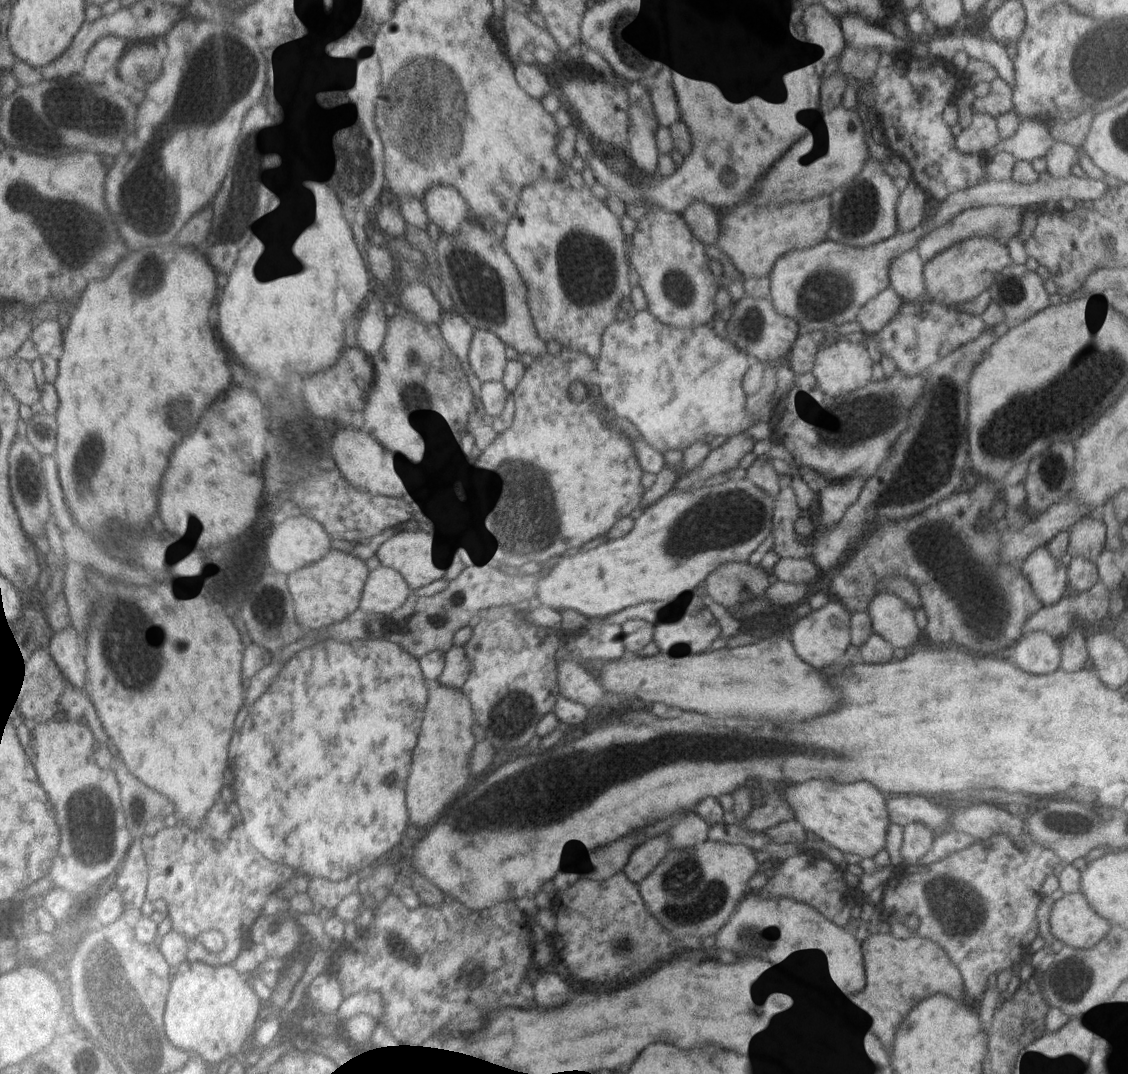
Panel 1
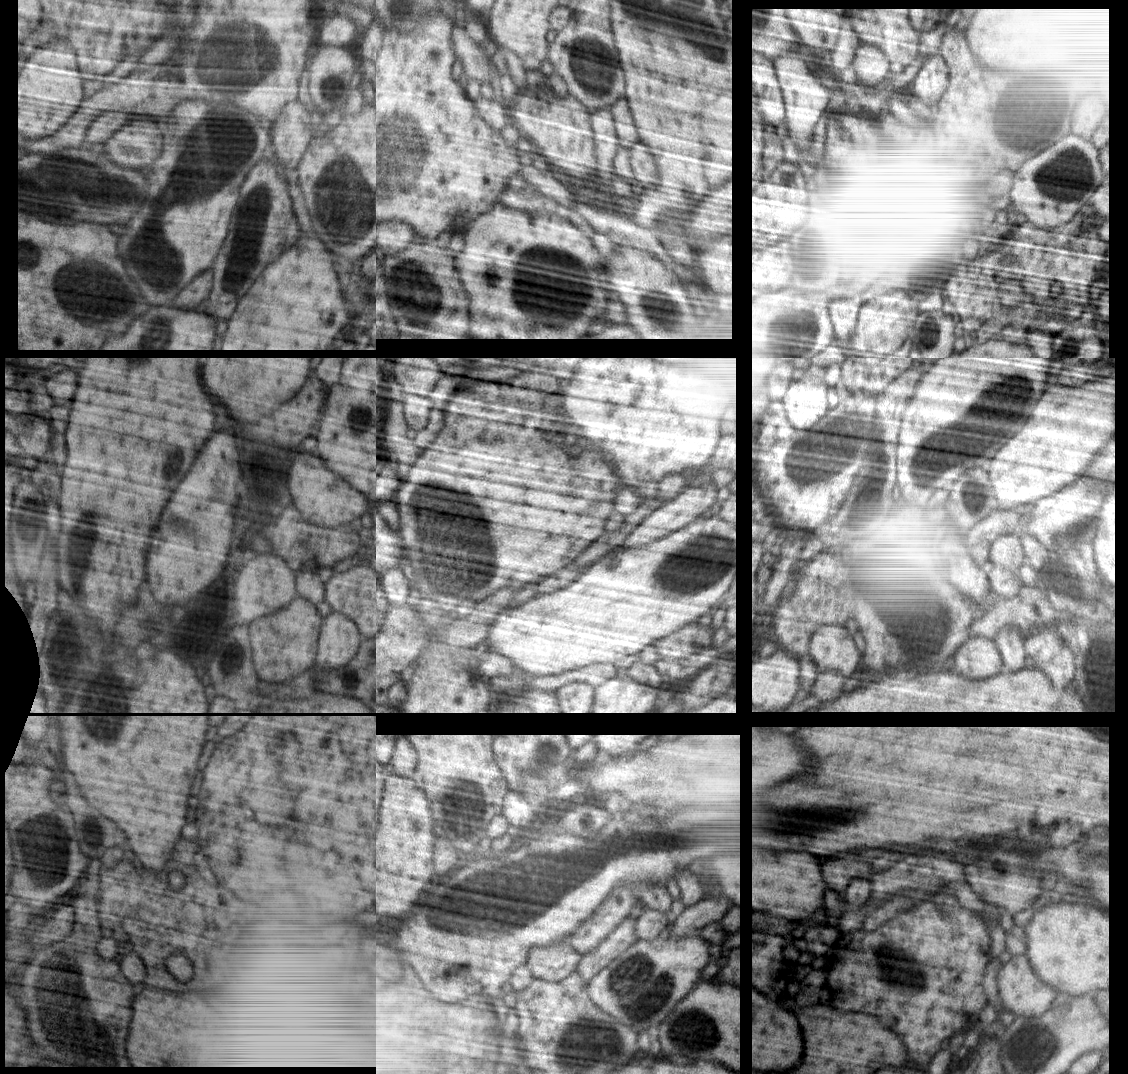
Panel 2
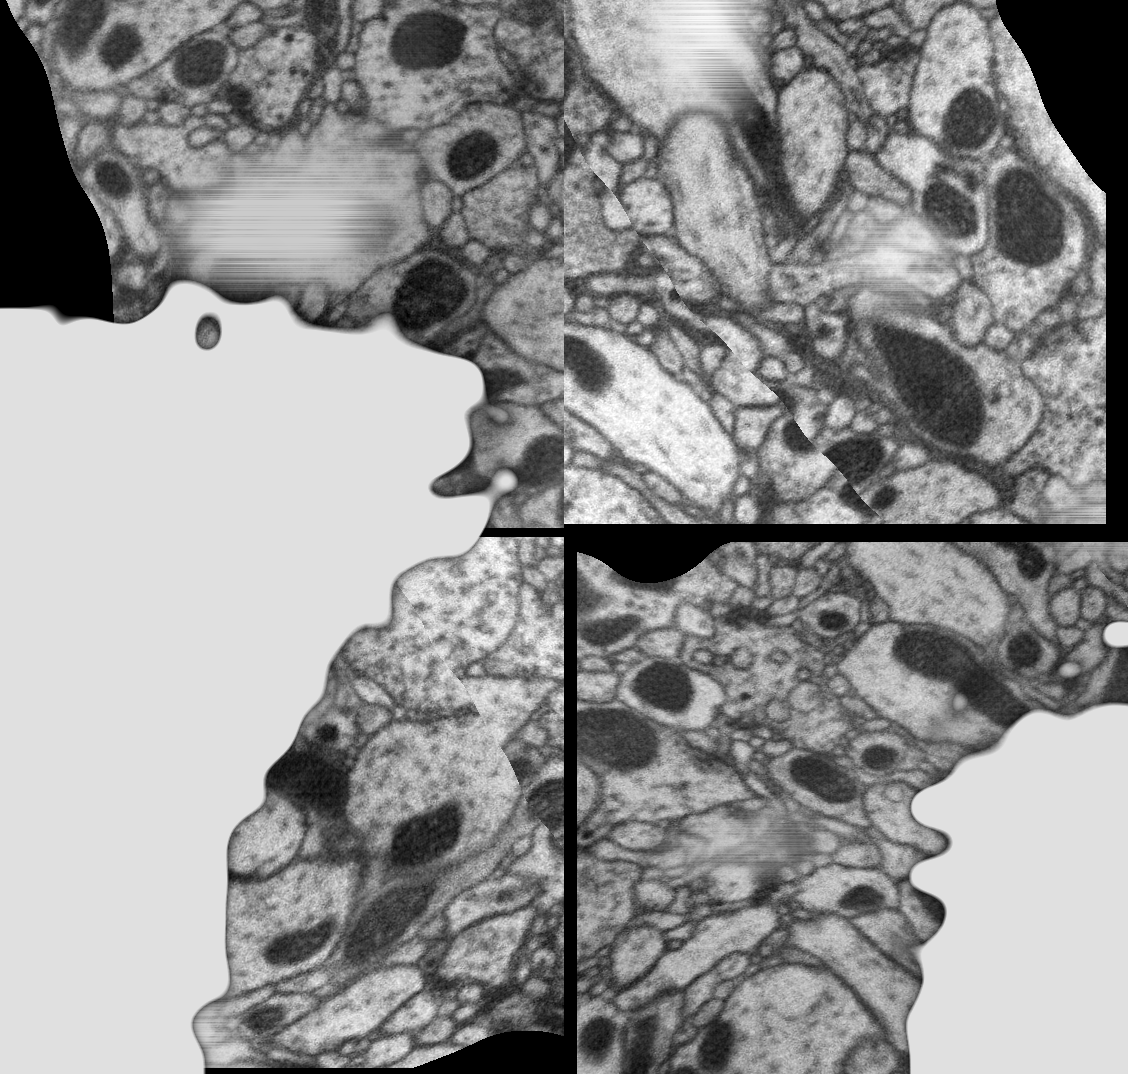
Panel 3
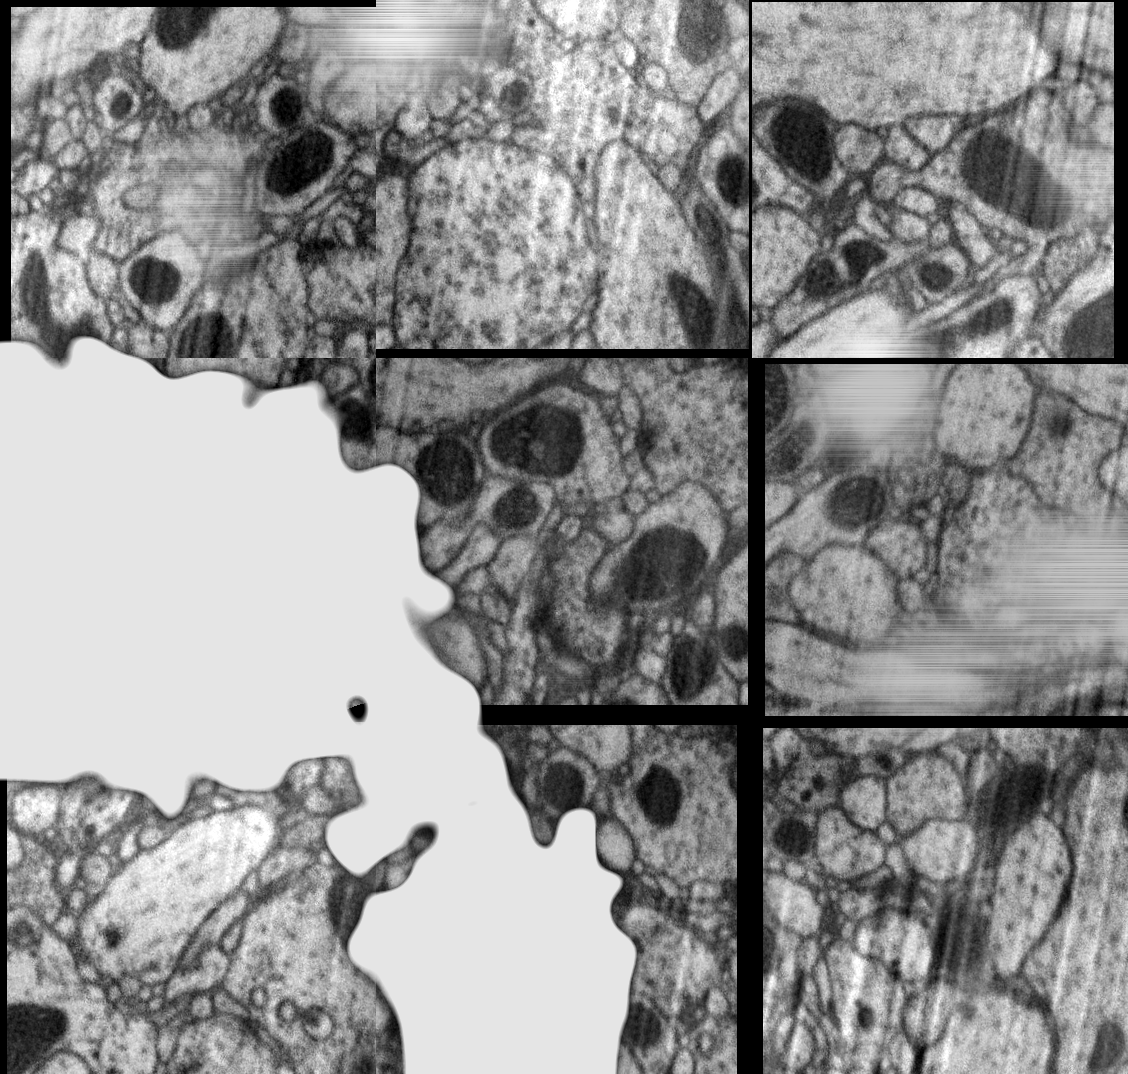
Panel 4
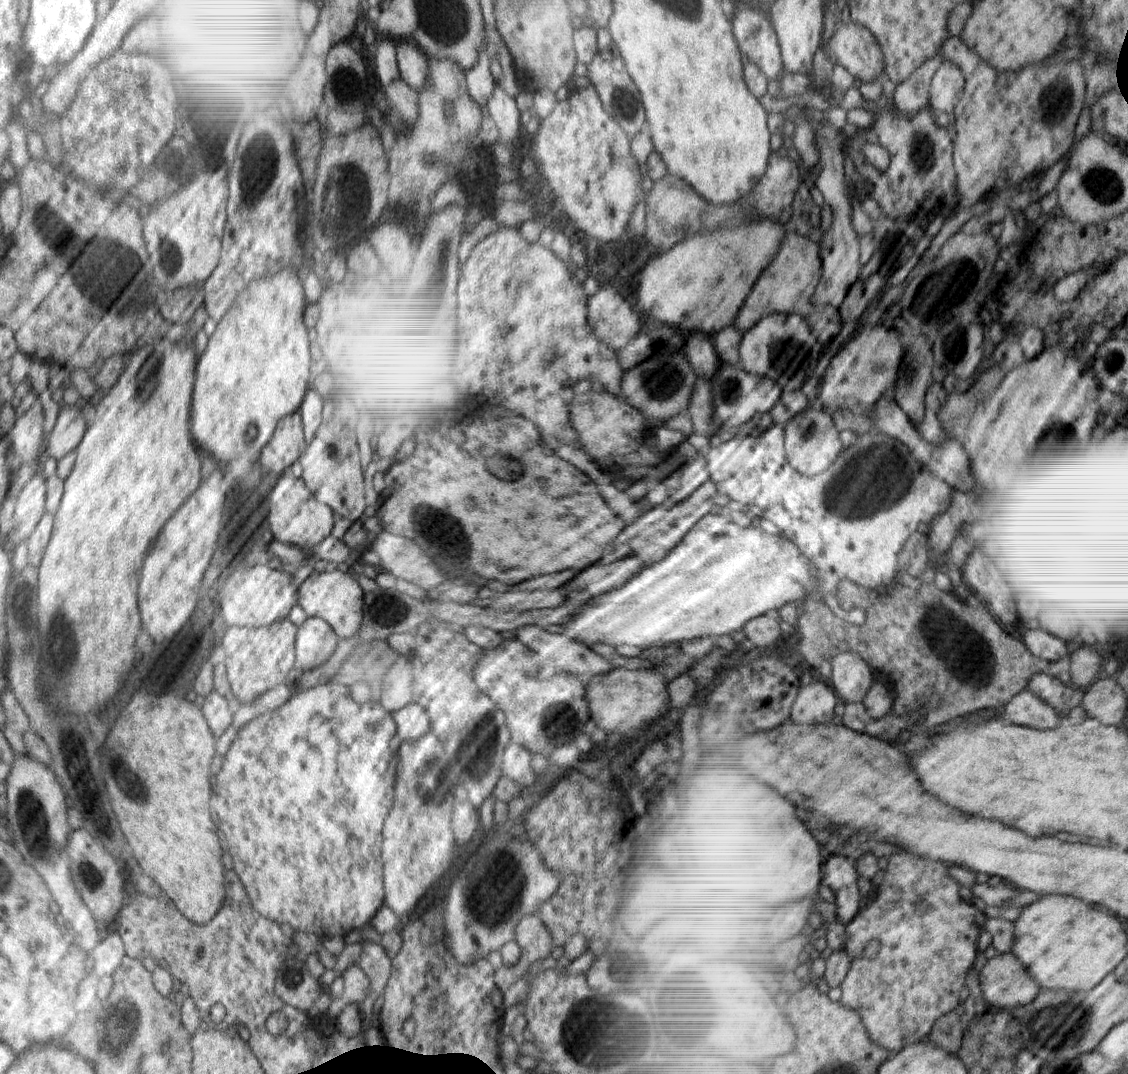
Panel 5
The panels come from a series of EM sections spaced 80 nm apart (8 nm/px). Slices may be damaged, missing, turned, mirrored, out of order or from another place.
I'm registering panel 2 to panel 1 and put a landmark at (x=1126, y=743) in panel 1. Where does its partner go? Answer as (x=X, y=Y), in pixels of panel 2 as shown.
(x=1067, y=772)

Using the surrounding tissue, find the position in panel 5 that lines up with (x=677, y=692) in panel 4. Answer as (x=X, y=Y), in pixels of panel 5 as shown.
(x=493, y=730)

